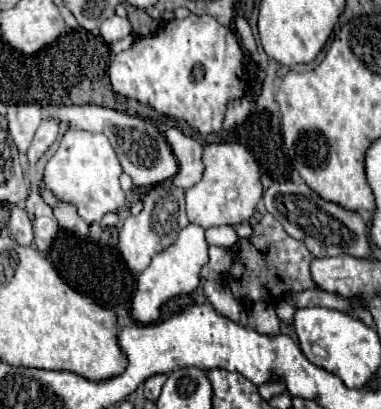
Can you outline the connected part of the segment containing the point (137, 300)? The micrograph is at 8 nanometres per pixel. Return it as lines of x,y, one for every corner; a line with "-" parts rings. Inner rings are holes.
188,224
186,228
180,230
174,244
166,248
164,252
156,254
150,266
144,272
140,272
136,282
136,292
132,298
132,316
142,324
156,322
160,318
160,306
166,300
174,296
190,294
200,286
200,270
204,264
208,264
206,230
200,228
198,224

